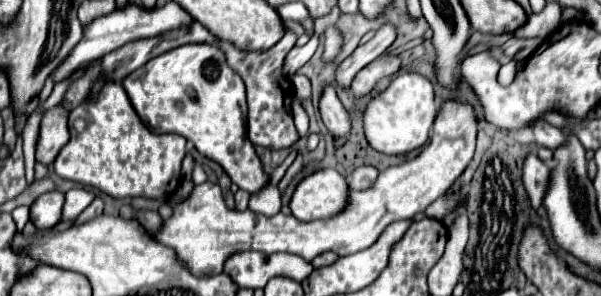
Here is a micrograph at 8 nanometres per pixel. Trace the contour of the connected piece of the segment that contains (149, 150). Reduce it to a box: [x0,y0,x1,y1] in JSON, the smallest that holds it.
[54,82,186,198]

